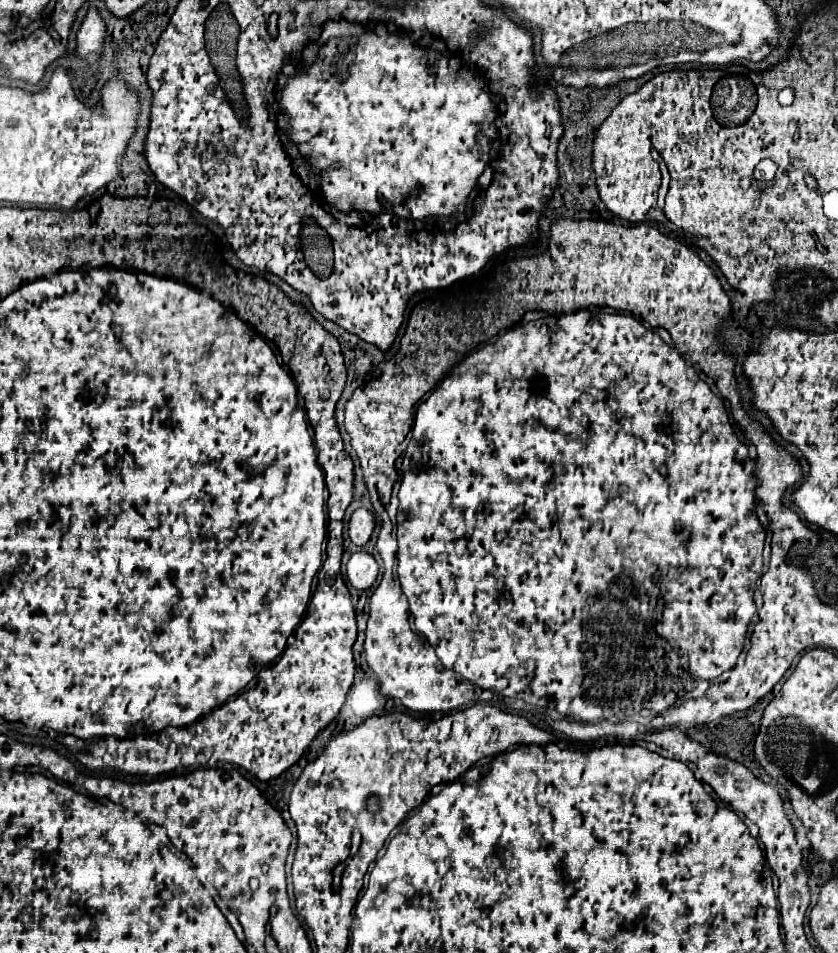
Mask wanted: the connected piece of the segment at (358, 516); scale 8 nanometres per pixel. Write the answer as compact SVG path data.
M356 509L352 513L350 531L348 531L352 543L358 545L358 547L362 547L364 543L368 543L372 531L374 531L374 515L368 509Z

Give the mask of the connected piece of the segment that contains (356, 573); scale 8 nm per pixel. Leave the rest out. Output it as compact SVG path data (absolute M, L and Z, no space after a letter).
M356 551L346 563L346 575L350 585L356 589L368 589L378 577L378 563L376 559L366 551Z

